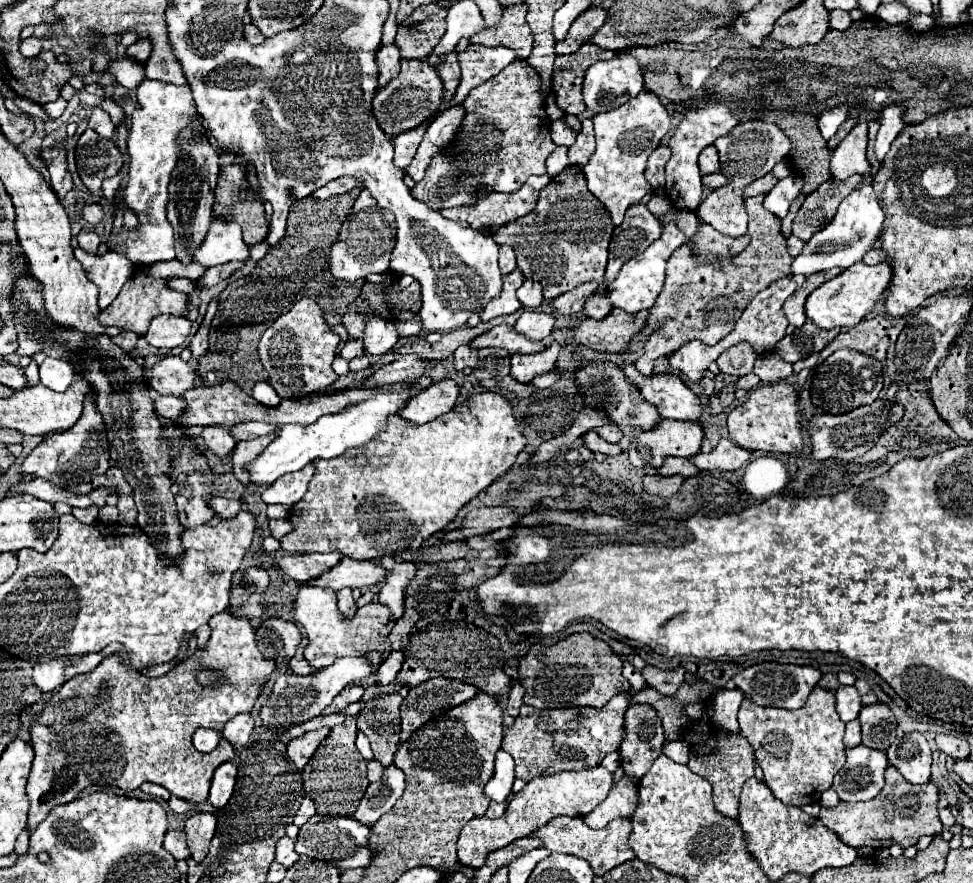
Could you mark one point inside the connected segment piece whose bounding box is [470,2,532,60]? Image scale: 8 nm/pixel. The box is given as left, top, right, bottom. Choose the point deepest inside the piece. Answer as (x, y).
(512, 31)

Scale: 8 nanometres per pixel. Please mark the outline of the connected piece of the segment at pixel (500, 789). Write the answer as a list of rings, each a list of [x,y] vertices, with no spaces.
[[[500,750],[496,754],[496,770],[494,770],[494,776],[486,784],[486,796],[490,800],[504,802],[508,798],[508,794],[512,792],[514,780],[516,780],[516,776],[514,776],[514,760],[512,760],[512,756],[508,752]]]

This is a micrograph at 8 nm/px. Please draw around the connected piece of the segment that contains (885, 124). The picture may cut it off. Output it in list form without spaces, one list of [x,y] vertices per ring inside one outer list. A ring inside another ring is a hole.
[[[890,104],[890,106],[886,106],[882,110],[882,124],[880,124],[880,130],[878,130],[878,136],[876,136],[876,144],[874,144],[876,156],[880,160],[888,154],[890,144],[904,130],[904,126],[906,126],[906,122],[904,122],[904,106]]]

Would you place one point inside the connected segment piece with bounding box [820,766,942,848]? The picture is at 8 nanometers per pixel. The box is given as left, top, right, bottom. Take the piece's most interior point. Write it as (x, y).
(901, 813)

